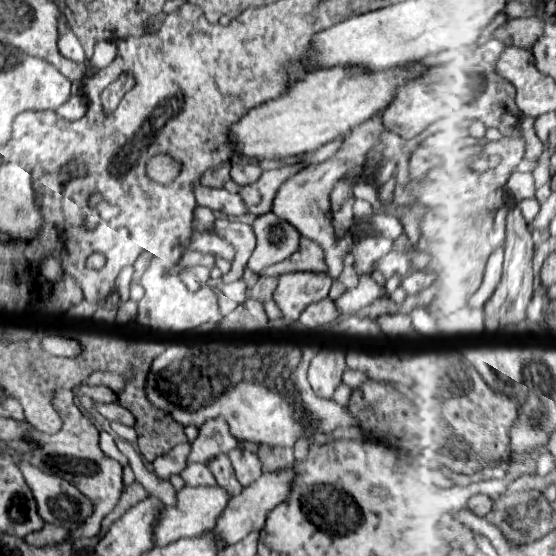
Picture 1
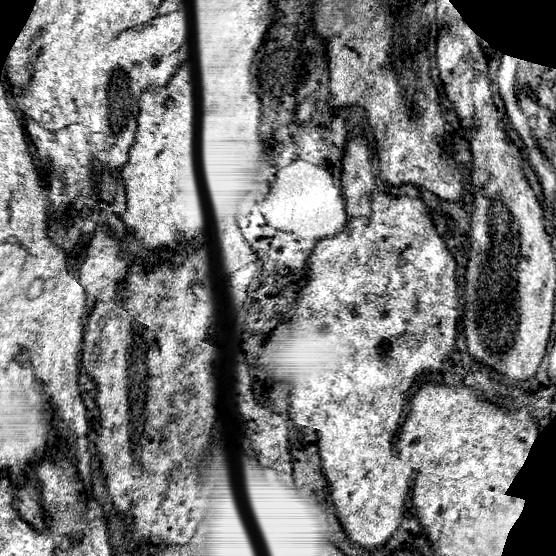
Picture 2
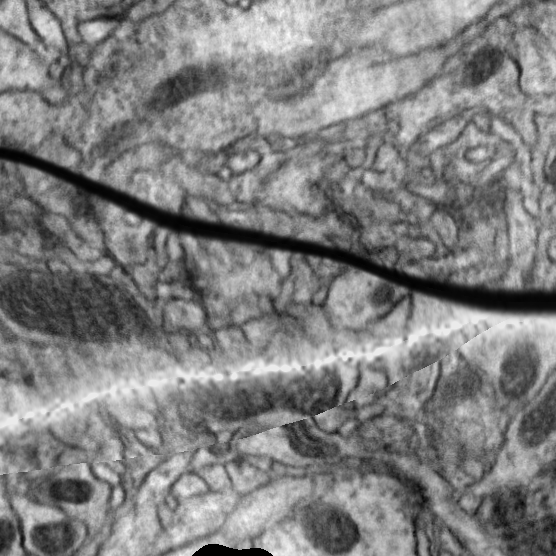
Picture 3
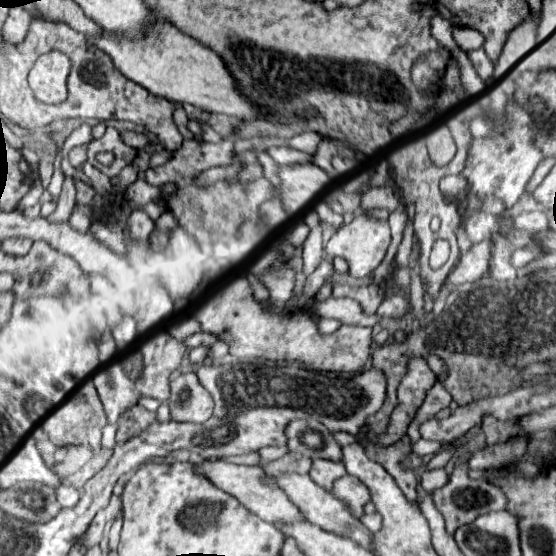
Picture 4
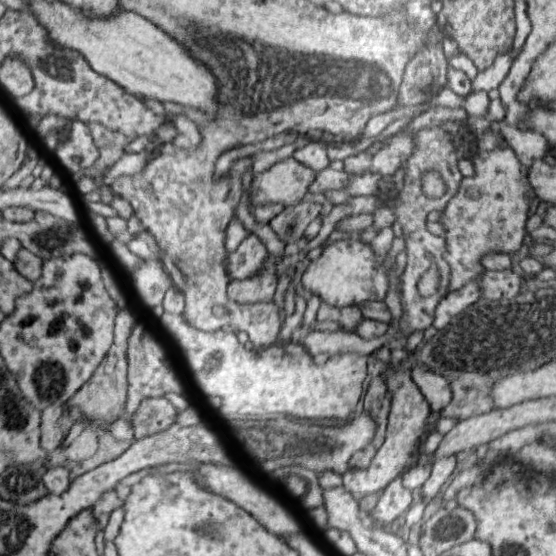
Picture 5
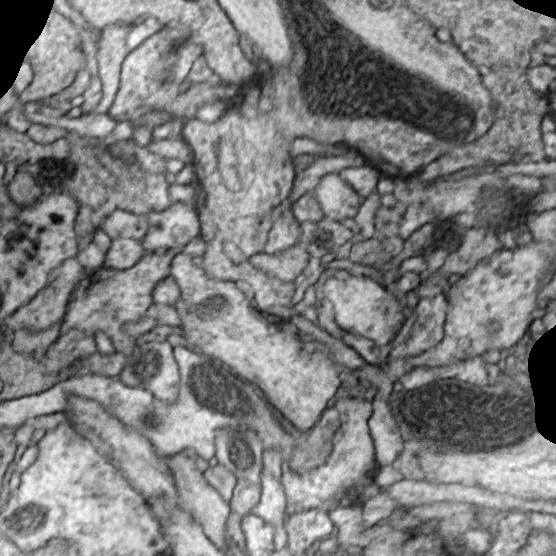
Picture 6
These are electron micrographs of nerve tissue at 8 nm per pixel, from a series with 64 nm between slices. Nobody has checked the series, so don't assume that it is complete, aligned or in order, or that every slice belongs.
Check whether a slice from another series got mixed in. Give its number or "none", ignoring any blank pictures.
2

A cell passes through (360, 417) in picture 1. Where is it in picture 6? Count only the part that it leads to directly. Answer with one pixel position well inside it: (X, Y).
(76, 347)

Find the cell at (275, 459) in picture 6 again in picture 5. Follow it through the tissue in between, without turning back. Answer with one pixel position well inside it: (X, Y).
(328, 480)

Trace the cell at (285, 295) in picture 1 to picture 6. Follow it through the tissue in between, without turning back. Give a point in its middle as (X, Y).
(283, 235)

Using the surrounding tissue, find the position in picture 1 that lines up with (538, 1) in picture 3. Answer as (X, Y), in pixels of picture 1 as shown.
(535, 24)

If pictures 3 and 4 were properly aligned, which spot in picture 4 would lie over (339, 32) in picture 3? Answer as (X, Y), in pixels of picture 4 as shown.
(221, 24)

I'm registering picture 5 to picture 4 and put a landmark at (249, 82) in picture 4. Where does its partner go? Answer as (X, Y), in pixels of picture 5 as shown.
(247, 88)

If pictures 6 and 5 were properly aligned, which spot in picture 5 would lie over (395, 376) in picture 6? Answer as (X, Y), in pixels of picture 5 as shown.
(421, 322)

